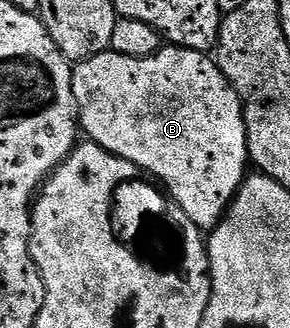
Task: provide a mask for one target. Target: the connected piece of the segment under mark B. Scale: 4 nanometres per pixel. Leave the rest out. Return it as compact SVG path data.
M167 45L155 55L150 55L148 59L138 59L137 57L118 55L117 52L108 49L101 52L100 55L93 56L92 59L85 59L81 63L74 64L71 84L73 85L75 104L79 110L79 126L82 134L90 142L101 145L101 149L113 153L118 159L124 159L133 165L137 165L140 172L146 173L152 180L162 184L173 203L173 198L175 198L176 205L187 214L185 216L186 222L196 223L201 229L213 229L222 221L223 214L227 212L228 205L234 201L235 194L239 192L239 186L242 185L249 171L247 126L243 120L243 102L239 100L239 94L231 88L230 83L223 76L223 71L220 69L218 62L210 54L194 51L188 47Z

